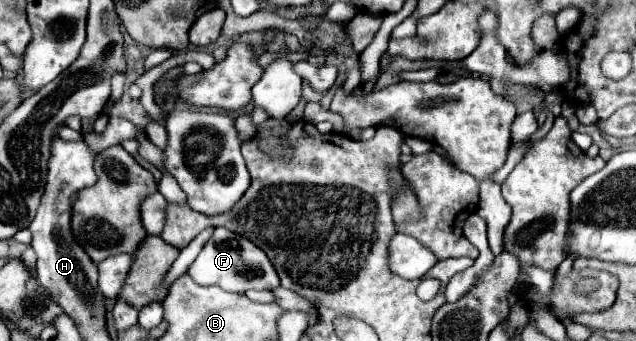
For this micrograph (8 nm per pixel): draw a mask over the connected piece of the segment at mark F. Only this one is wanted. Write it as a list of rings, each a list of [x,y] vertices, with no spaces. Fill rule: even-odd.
[[[216,228],[214,234],[204,244],[198,258],[190,264],[188,274],[194,278],[194,282],[202,286],[220,286],[226,292],[246,292],[246,290],[276,290],[280,286],[278,274],[266,254],[250,244],[244,236],[232,234],[226,228]]]

